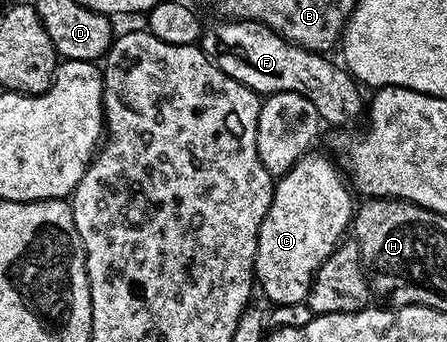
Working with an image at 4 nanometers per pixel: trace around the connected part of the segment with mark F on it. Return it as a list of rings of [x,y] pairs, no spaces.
[[[221,18],[218,21],[204,29],[199,45],[224,74],[265,98],[279,92],[306,96],[315,104],[320,119],[333,128],[353,128],[360,120],[362,123],[367,100],[361,97],[362,85],[353,79],[348,68],[332,64],[328,55],[290,44],[275,29],[257,20]]]

